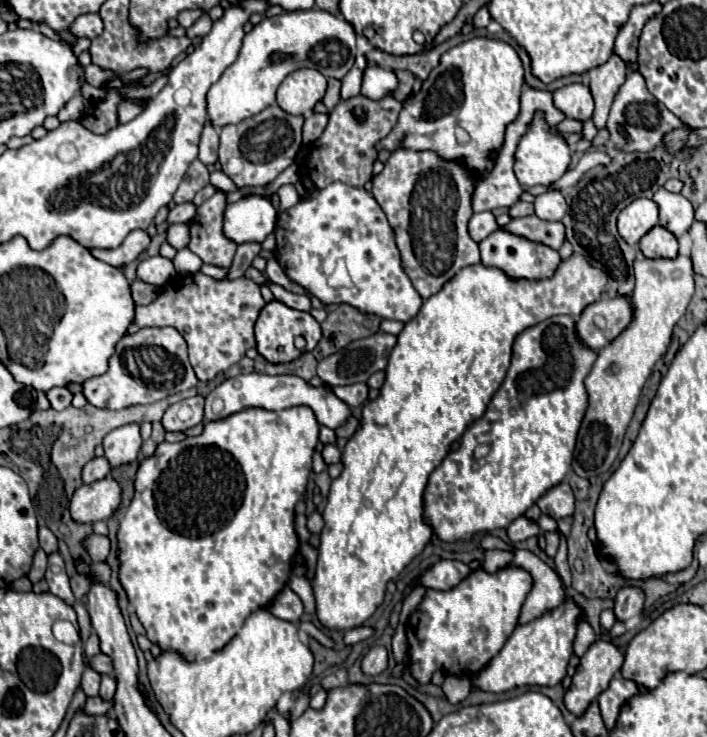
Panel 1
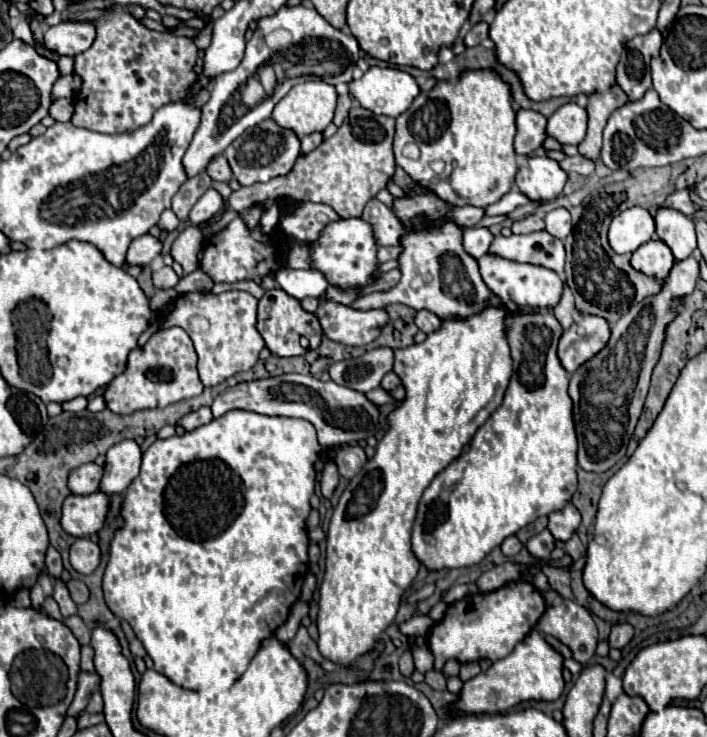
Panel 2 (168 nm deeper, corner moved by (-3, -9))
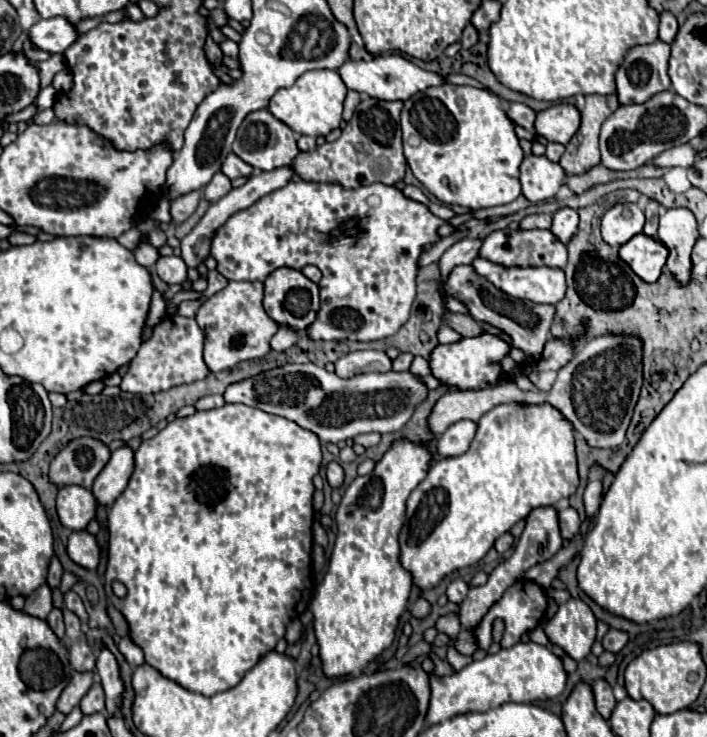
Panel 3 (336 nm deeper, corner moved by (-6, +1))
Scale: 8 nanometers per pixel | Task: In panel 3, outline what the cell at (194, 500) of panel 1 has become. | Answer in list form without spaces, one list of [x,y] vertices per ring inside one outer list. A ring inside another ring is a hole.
[[[226,403],[220,409],[196,411],[190,417],[174,419],[156,437],[142,441],[142,445],[134,453],[134,459],[136,459],[136,469],[130,477],[130,483],[122,491],[122,495],[114,501],[108,513],[108,533],[110,533],[108,553],[110,549],[112,553],[108,555],[108,567],[104,573],[106,595],[112,601],[112,605],[126,617],[130,625],[130,637],[138,647],[142,647],[148,665],[156,667],[164,677],[180,683],[190,691],[202,695],[214,695],[218,691],[226,691],[238,685],[244,673],[252,669],[264,653],[276,647],[278,639],[284,637],[288,623],[294,617],[302,615],[310,605],[310,597],[312,597],[310,553],[313,547],[314,521],[313,479],[320,471],[320,463],[322,463],[320,439],[312,431],[302,429],[300,425],[296,425],[286,417],[270,415],[242,403]],[[114,579],[126,585],[128,589],[126,599],[118,599],[112,593],[110,585]]]

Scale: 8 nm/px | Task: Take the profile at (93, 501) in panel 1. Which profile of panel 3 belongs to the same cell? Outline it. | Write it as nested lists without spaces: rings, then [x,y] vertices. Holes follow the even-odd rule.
[[[68,485],[58,491],[56,509],[60,523],[68,529],[82,531],[86,525],[96,517],[98,501],[92,495],[92,491],[80,487],[80,485]]]

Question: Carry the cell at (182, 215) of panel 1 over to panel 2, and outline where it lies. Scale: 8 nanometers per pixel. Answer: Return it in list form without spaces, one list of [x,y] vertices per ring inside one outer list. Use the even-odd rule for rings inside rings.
[[[211,187],[211,189],[207,189],[207,191],[201,195],[201,199],[195,203],[195,207],[193,207],[191,213],[189,213],[189,219],[193,221],[193,225],[199,225],[199,223],[211,219],[221,207],[223,207],[223,197]]]

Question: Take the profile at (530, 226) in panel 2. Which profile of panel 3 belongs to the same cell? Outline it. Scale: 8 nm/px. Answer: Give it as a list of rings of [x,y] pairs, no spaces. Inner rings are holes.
[[[534,213],[534,215],[526,215],[520,221],[522,229],[550,229],[552,225],[552,215],[548,213]]]

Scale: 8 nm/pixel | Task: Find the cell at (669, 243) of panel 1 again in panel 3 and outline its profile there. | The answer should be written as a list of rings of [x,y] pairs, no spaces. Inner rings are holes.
[[[638,233],[620,247],[620,257],[632,267],[638,277],[654,283],[666,265],[668,249],[658,239]]]

